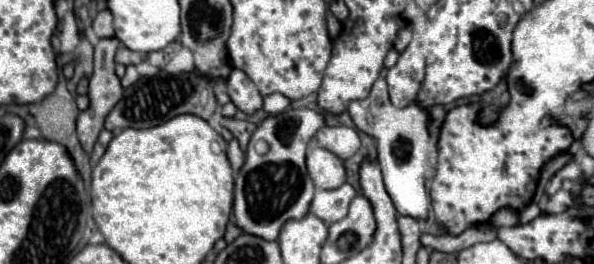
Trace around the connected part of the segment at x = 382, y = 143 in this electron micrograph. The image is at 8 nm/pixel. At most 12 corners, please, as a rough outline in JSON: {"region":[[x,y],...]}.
{"region":[[387,82],[347,110],[377,138],[377,160],[397,212],[427,218],[435,169],[429,115],[397,110]]}

